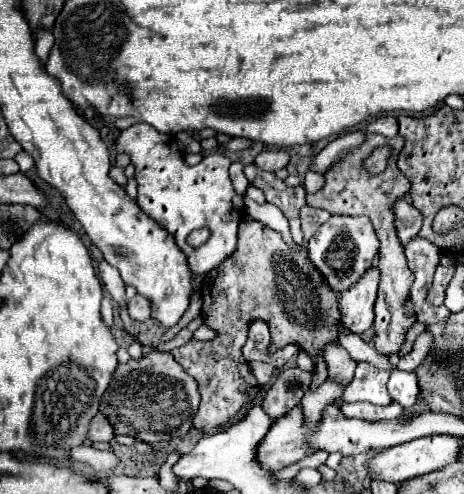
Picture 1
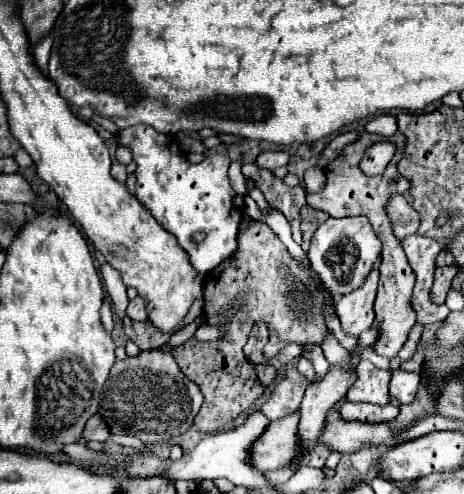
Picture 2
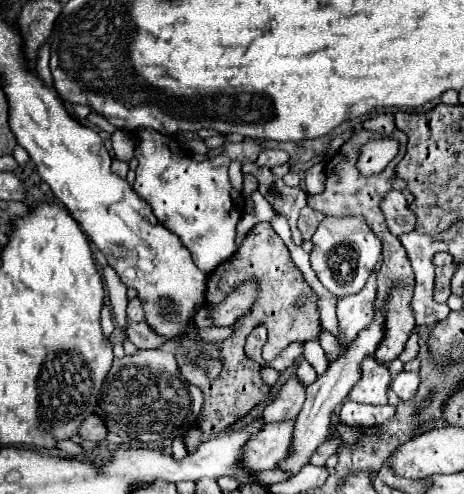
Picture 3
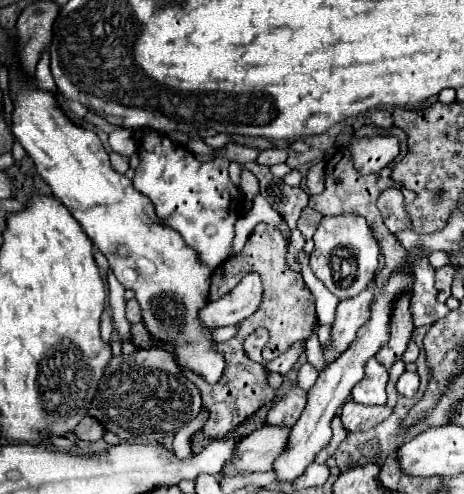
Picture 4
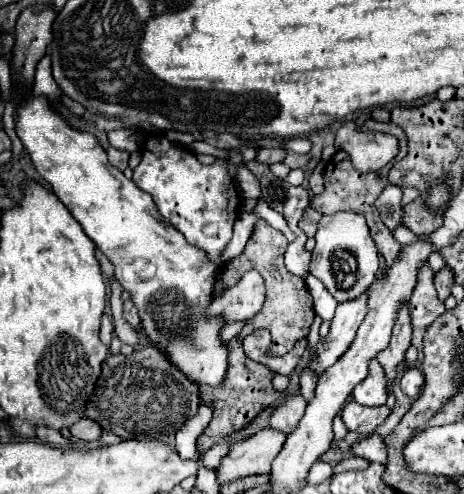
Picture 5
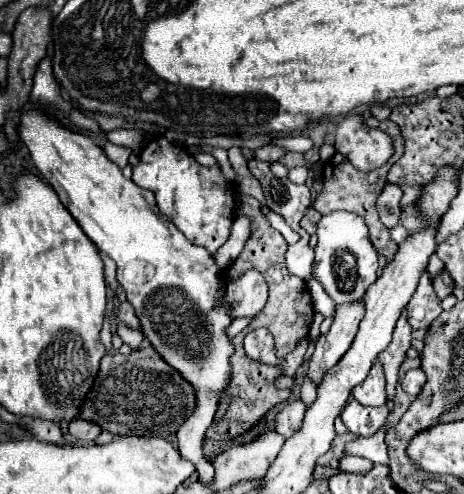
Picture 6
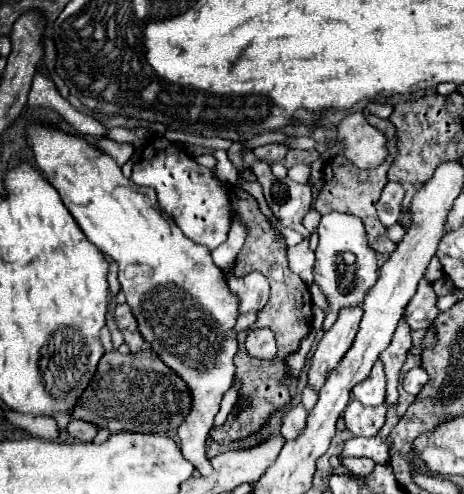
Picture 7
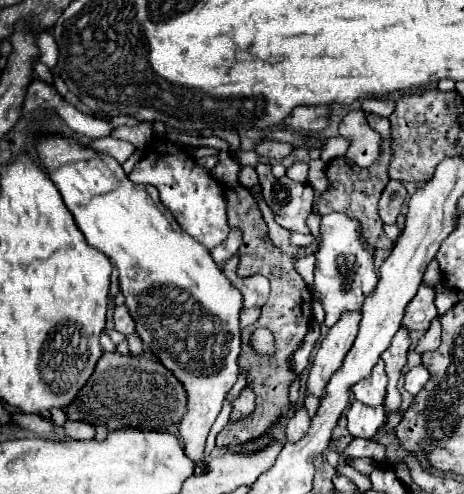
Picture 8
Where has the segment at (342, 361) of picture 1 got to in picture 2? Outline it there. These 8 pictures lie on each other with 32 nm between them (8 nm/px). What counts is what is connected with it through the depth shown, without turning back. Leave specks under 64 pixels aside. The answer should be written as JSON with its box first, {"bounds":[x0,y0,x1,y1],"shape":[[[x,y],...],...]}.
{"bounds":[322,336,348,364],"shape":[[[328,336],[324,342],[322,342],[322,350],[324,350],[324,356],[326,360],[332,364],[340,364],[340,360],[348,360],[348,350],[344,350],[340,346],[340,342],[334,338],[334,336]]]}

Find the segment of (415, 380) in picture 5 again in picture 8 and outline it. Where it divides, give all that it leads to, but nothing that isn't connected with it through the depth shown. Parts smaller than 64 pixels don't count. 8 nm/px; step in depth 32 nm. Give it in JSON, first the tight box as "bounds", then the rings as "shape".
{"bounds":[404,366,430,396],"shape":[[[416,366],[416,368],[412,368],[412,370],[404,376],[404,388],[406,388],[410,394],[416,396],[416,394],[424,388],[424,384],[428,382],[428,378],[430,378],[428,370],[426,370],[424,366]]]}

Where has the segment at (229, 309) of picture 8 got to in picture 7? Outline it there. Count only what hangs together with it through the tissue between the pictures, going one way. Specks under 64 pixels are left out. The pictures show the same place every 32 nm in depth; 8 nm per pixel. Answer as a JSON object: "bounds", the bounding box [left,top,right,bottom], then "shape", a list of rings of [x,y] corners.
{"bounds":[26,118,238,478],"shape":[[[26,118],[26,122],[28,122],[26,142],[34,152],[38,170],[56,188],[56,192],[60,194],[62,202],[66,204],[66,208],[70,210],[70,214],[74,216],[74,220],[78,222],[86,238],[102,254],[108,254],[118,264],[118,280],[126,294],[126,302],[132,308],[132,314],[138,318],[140,334],[152,346],[152,350],[162,358],[162,362],[170,366],[188,384],[192,392],[192,412],[178,428],[180,450],[182,450],[182,456],[194,464],[200,476],[204,478],[210,476],[212,464],[206,458],[204,446],[206,446],[208,430],[212,428],[214,416],[220,408],[220,400],[230,390],[234,380],[232,358],[238,350],[236,334],[232,332],[232,326],[238,318],[236,296],[228,292],[226,278],[222,270],[214,264],[210,250],[186,238],[182,230],[174,224],[174,220],[170,220],[170,216],[160,212],[156,192],[152,188],[136,186],[130,178],[122,174],[120,166],[110,156],[106,156],[86,138],[68,134],[54,126],[46,126],[36,118]]]}

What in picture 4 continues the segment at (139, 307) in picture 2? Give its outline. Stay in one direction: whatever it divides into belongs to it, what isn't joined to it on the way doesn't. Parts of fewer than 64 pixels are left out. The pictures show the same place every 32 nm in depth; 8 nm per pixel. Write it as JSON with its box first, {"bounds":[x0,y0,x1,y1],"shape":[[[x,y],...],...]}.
{"bounds":[126,300,142,324],"shape":[[[128,300],[126,302],[126,318],[130,324],[136,324],[136,322],[142,322],[142,312],[140,312],[140,306],[136,304],[136,300]]]}

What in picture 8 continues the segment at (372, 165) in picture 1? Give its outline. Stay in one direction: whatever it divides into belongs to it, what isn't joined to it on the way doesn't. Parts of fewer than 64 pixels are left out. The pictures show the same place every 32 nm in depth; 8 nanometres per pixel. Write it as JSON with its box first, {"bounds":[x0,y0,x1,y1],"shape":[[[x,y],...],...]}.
{"bounds":[340,110,382,168],"shape":[[[350,110],[340,122],[340,136],[350,142],[346,158],[360,168],[370,168],[380,160],[382,136],[368,126],[362,110]]]}

